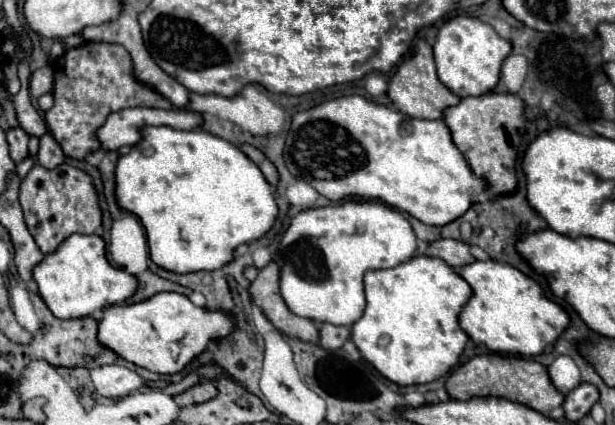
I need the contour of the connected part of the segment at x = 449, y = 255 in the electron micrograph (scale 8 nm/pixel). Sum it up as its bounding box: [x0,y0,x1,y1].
[424,239,474,267]

